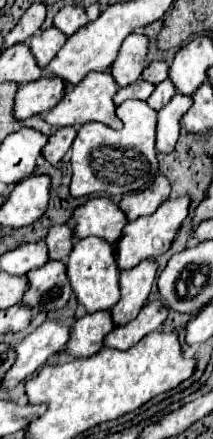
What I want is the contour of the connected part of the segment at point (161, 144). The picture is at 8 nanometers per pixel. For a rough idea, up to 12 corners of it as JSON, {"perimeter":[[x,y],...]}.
{"perimeter":[[176,94],[158,110],[156,150],[172,152],[190,96]]}

